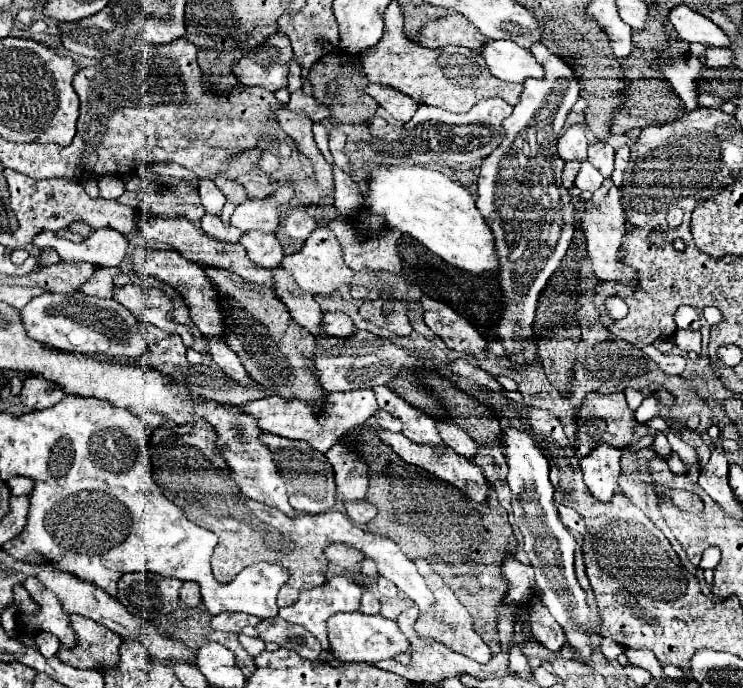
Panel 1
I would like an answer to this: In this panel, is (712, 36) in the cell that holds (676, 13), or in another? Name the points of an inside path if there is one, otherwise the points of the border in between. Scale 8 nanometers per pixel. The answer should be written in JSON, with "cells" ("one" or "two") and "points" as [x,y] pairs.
{"cells":"one","points":[[686,18]]}

